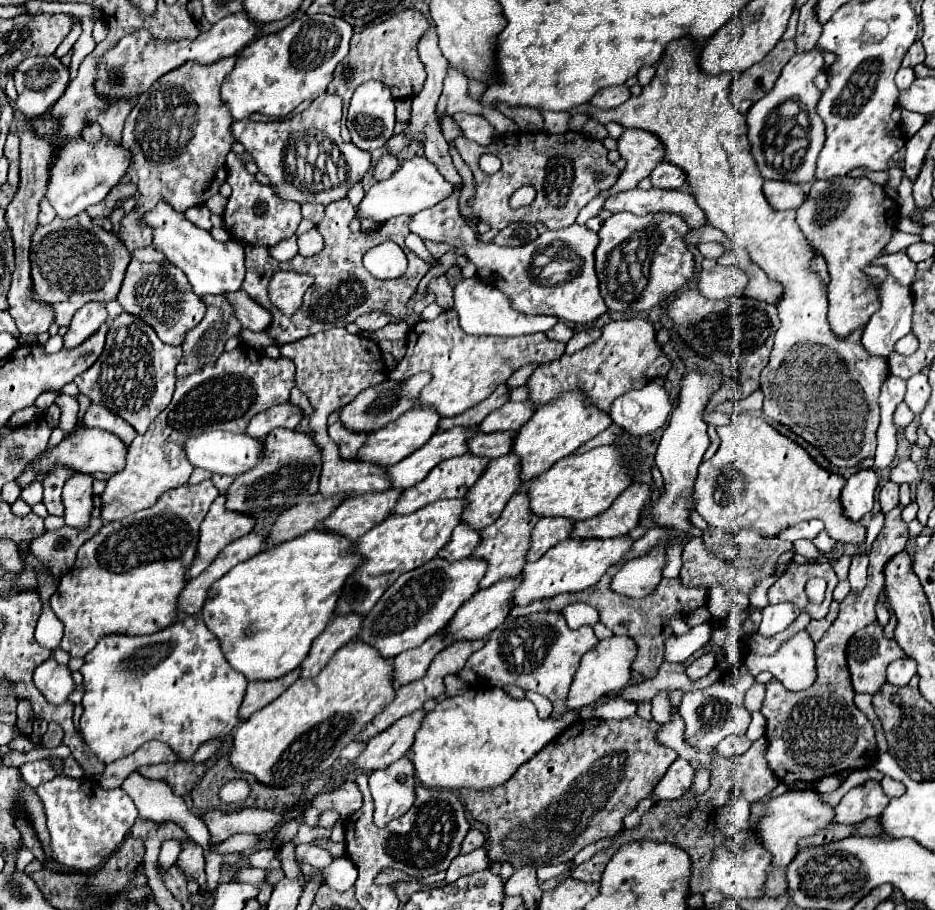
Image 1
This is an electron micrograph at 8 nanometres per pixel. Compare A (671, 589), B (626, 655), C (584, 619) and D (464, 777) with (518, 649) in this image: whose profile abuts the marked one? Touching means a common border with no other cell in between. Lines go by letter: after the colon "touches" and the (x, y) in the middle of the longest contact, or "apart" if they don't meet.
A: touches (535, 612)
B: touches (575, 673)
C: touches (571, 627)
D: touches (484, 688)

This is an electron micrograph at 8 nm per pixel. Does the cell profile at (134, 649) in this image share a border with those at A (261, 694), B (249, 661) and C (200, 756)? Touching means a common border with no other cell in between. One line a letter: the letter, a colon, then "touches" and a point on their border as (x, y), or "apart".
A: touches (242, 702)
B: touches (221, 649)
C: touches (205, 743)

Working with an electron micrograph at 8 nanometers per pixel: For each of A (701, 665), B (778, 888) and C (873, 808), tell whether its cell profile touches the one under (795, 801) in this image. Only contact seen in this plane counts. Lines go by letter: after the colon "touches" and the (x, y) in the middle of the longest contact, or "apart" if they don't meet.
A: apart
B: touches (778, 866)
C: touches (832, 816)

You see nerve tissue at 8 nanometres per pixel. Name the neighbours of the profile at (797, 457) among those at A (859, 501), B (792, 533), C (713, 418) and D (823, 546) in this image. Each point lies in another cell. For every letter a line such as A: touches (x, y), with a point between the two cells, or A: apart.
A: touches (842, 506)
B: touches (802, 522)
C: touches (725, 424)
D: touches (830, 536)

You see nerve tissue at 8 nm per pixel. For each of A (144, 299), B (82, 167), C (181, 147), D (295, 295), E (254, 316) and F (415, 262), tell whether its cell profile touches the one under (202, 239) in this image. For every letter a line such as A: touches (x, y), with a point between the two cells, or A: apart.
A: touches (185, 276)
B: apart
C: touches (152, 209)
D: apart
E: touches (233, 291)
F: touches (245, 266)

